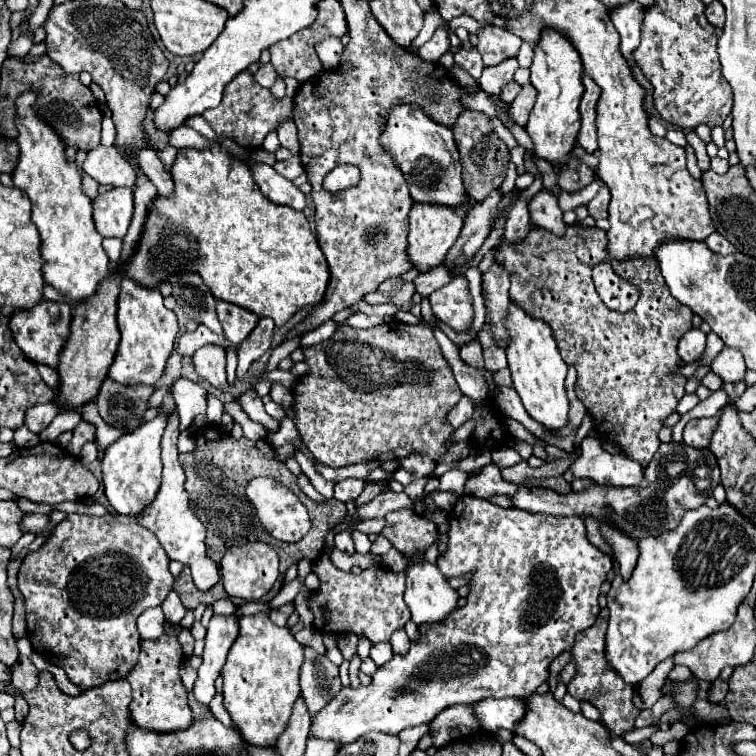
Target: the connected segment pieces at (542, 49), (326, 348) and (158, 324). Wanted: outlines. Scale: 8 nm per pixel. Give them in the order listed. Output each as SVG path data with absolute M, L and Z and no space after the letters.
M545 30L541 40L535 44L535 58L531 64L531 84L537 90L537 102L529 114L529 122L525 126L527 134L535 144L535 156L555 164L559 170L565 168L569 154L575 148L577 132L581 124L579 116L579 100L583 96L581 84L581 58L573 44L559 32Z
M385 322L379 326L373 326L369 330L357 330L357 328L349 328L349 326L341 326L333 332L333 336L325 342L313 344L313 346L305 346L303 348L303 356L305 356L305 364L309 366L309 372L305 376L301 376L295 382L295 388L291 390L293 394L293 412L295 412L295 426L303 438L303 442L307 444L307 448L313 452L313 456L331 466L331 468L339 468L339 466L349 466L349 464L359 464L359 462L371 462L371 460L401 460L411 452L419 452L425 456L431 456L433 460L439 460L439 456L447 450L447 446L451 444L451 426L447 424L445 416L447 412L461 400L463 392L459 390L459 384L453 376L453 370L449 366L449 362L443 358L441 348L433 336L433 332L425 326L409 326L409 324L401 324L401 322Z
M131 278L121 280L121 292L117 298L117 324L121 342L115 360L109 368L109 378L119 384L155 384L163 374L165 362L173 352L177 338L177 316L165 308L159 288L147 288Z

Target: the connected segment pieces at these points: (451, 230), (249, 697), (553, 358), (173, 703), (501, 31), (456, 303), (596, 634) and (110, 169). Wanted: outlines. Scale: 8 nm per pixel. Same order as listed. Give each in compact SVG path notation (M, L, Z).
M473 200L463 204L463 208L439 208L439 204L413 204L409 212L409 258L413 260L415 268L419 272L431 270L433 266L439 266L455 240L459 238L459 232L463 228L463 218L467 218L467 212L471 210Z
M267 614L239 618L239 636L221 668L223 704L249 744L273 748L279 734L285 730L293 702L299 698L301 664L303 646L287 626L279 628L277 624L271 624Z
M511 302L505 316L505 330L507 330L505 352L509 360L513 388L521 396L523 406L527 408L529 416L541 422L545 428L549 430L563 428L567 424L569 412L569 400L563 386L567 376L567 364L559 354L559 346L555 344L551 326L543 324L543 320L527 316L527 312L523 312L519 306L515 306L515 302Z
M163 634L157 640L141 642L139 662L127 674L127 682L131 684L131 690L133 690L129 712L137 726L147 728L147 730L157 730L157 732L175 732L191 724L193 712L187 704L187 690L179 676L179 666L183 658L185 654L177 636Z
M481 24L479 26L479 44L477 50L483 56L483 64L485 66L497 66L499 62L517 56L519 46L523 44L523 40L511 32L507 32L505 28L499 28L495 24Z
M455 276L447 286L435 290L429 300L435 318L451 326L455 332L467 332L471 328L473 296L469 292L469 280L465 276Z
M601 610L597 622L591 628L579 632L579 636L575 638L573 660L577 664L577 674L567 684L567 692L573 698L577 698L579 702L583 702L583 700L591 702L601 712L601 724L609 730L611 736L623 736L625 732L635 728L635 720L641 710L635 708L635 704L633 704L635 686L623 684L623 680L619 680L619 674L611 668L611 664L607 664L607 656L605 656L607 618L609 618L609 612Z
M99 146L87 152L83 170L95 178L99 184L109 186L135 186L135 170L131 164L117 152L115 146Z

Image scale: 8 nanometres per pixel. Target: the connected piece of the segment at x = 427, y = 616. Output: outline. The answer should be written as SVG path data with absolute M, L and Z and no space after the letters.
M413 552L407 556L407 590L405 590L405 604L411 610L411 620L415 624L433 624L443 620L455 606L457 606L457 592L449 586L447 578L439 572L435 564L425 560L425 552Z

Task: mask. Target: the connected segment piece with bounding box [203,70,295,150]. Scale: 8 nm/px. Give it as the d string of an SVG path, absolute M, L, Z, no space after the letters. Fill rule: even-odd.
M243 70L223 90L223 100L221 100L219 108L207 110L203 114L203 118L209 122L209 126L215 130L215 134L219 138L235 140L239 146L253 150L253 148L259 148L263 144L265 136L269 132L275 132L279 128L279 124L283 124L283 120L293 120L293 114L295 114L293 98L289 98L289 96L275 98L271 94L271 90L267 90L255 82L255 78L249 70Z

